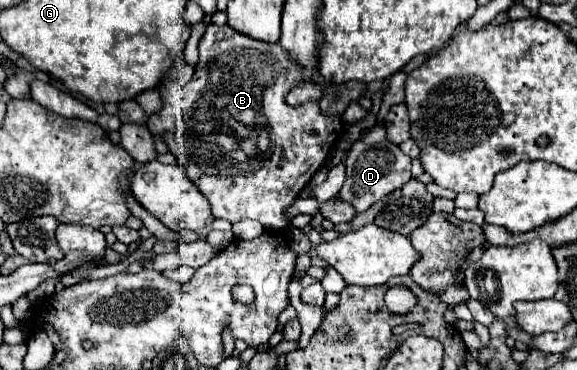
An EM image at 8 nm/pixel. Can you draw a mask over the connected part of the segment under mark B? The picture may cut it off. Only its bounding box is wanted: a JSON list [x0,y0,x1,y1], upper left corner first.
[147,24,343,230]

